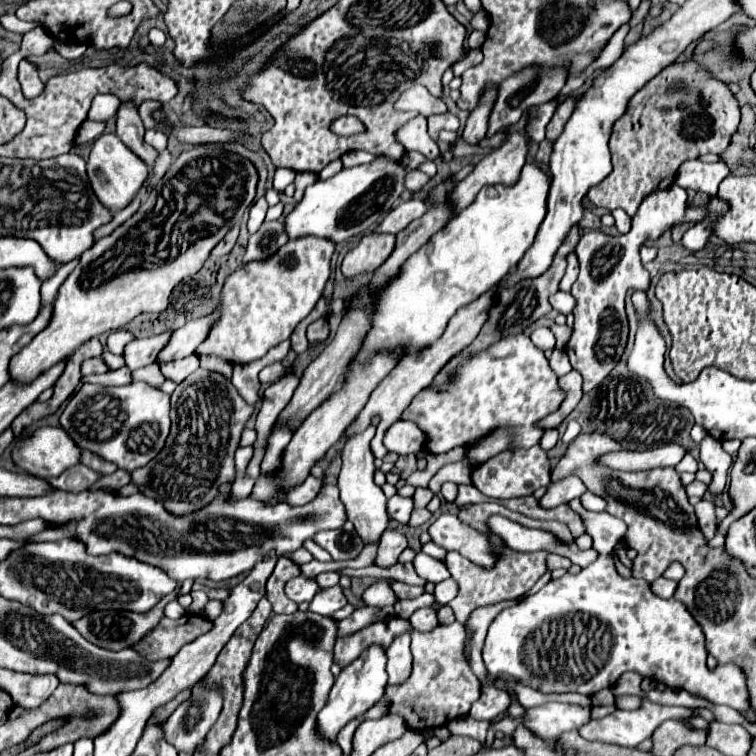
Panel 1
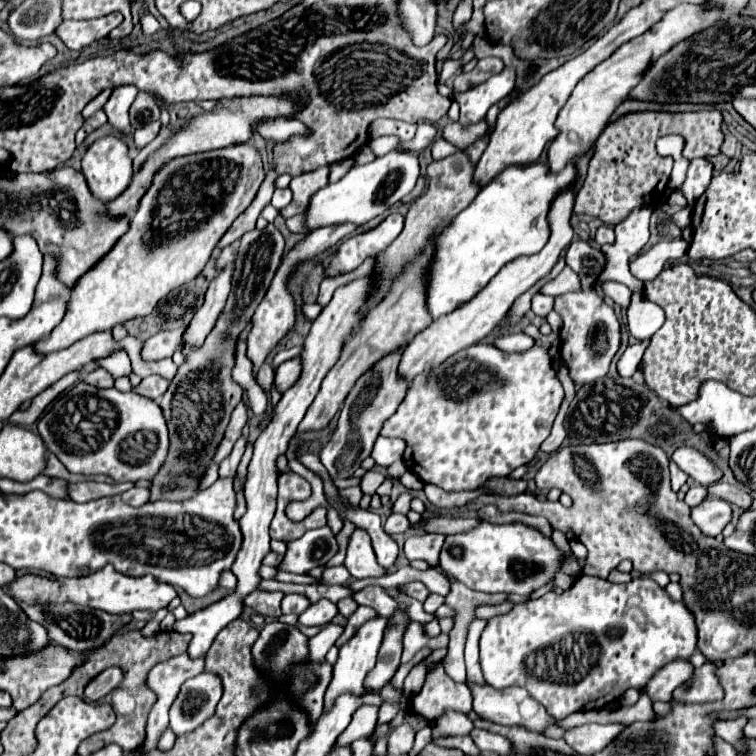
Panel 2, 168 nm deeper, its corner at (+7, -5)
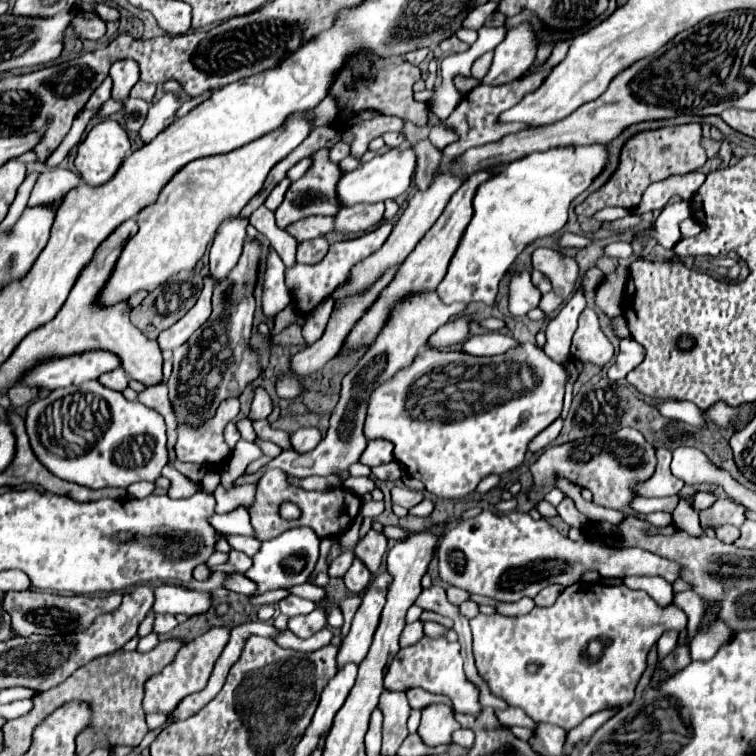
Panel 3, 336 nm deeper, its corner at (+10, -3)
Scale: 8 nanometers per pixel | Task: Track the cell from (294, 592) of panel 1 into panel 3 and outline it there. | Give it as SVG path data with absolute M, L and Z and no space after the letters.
M288 596L284 600L278 602L278 608L284 616L292 618L292 616L300 616L300 614L308 614L316 608L318 604L312 602L312 600L304 600L304 598L298 598L298 596Z

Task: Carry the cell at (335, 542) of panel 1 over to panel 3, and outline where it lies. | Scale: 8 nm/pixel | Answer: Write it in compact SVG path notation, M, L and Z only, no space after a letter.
M292 528L292 530L286 530L284 534L276 536L274 540L262 542L260 550L252 558L250 570L244 572L244 576L256 584L256 592L252 592L250 596L260 596L270 590L292 588L292 586L308 582L308 578L318 562L318 556L320 556L320 540L312 532L312 528Z

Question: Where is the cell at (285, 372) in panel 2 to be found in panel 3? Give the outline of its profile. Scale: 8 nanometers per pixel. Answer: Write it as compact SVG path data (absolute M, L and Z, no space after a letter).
M400 264L398 266L392 266L392 268L388 268L372 286L368 286L368 288L364 288L364 292L358 292L356 296L346 296L346 298L340 298L340 300L334 300L334 308L332 308L332 316L330 316L330 320L328 320L328 326L326 326L326 330L324 330L324 334L322 334L322 338L316 342L316 344L312 344L312 346L308 346L306 350L302 350L302 352L298 352L294 358L292 358L292 370L294 370L294 374L296 376L304 376L304 374L312 374L314 370L318 370L318 368L322 368L330 358L334 358L338 352L340 352L340 348L342 348L342 344L344 344L344 340L346 340L346 336L350 334L350 330L352 330L352 326L364 316L364 312L376 302L376 298L380 296L380 292L392 282L392 278L396 276L396 272L398 272L398 268L400 268Z

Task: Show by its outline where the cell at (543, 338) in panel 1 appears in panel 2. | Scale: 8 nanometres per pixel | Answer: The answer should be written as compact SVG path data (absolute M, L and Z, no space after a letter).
M523 332L521 334L505 334L505 336L497 338L497 340L493 340L493 344L497 348L501 346L501 350L507 350L507 352L525 352L531 346L535 346L535 338L531 338L531 336L523 334Z

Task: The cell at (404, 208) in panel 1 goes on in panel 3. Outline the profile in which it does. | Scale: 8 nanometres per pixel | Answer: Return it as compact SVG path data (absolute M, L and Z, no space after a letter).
M384 222L374 232L368 232L364 236L354 238L354 240L342 240L342 242L330 244L328 254L320 262L316 262L316 264L296 264L292 268L286 268L284 280L286 280L286 288L288 288L288 294L292 298L292 304L294 304L296 312L302 314L302 316L308 316L320 302L324 302L340 286L344 286L350 280L350 270L358 262L362 262L368 254L374 254L376 250L380 250L380 246L386 242L390 232L392 232L392 224Z

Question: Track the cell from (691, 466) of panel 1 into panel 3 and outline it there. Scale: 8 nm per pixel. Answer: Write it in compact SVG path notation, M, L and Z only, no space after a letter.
M656 448L656 472L642 484L636 484L634 492L644 498L660 498L660 496L674 496L684 488L684 482L670 472L672 452L668 448Z

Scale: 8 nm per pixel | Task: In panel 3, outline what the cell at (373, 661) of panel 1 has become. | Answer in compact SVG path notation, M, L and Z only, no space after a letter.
M386 570L372 578L366 594L362 596L362 604L354 616L352 628L348 636L342 640L342 646L338 652L338 666L348 664L348 662L360 664L364 656L368 654L372 636L378 628L380 612L386 602L386 592L388 592L390 582L392 582L392 576Z

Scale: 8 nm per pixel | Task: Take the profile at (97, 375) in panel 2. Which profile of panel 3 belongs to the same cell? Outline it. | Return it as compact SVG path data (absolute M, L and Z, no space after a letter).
M116 368L114 372L106 372L106 374L100 376L98 380L100 380L100 384L104 384L106 388L116 390L116 392L122 392L122 390L128 388L128 380L130 380L130 378L126 376L126 372L124 372L122 368Z

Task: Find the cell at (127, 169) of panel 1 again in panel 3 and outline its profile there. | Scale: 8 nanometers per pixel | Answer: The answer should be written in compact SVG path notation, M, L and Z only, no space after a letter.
M102 120L78 144L74 166L84 182L100 186L116 174L128 152L130 140L126 130L116 120Z

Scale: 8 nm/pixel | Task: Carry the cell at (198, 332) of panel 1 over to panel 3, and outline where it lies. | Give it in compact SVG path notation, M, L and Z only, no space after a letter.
M232 216L232 220L224 220L220 232L216 232L210 248L210 272L214 278L224 280L236 266L246 240L246 226L248 220L242 216Z

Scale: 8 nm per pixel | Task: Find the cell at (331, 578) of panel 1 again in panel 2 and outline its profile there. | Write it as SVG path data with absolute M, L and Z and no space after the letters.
M333 566L333 568L325 568L319 582L321 584L347 584L349 578L351 578L351 574L345 566Z

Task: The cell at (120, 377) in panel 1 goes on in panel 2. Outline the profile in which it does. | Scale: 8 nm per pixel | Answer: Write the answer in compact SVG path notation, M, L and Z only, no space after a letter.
M151 375L144 378L140 384L132 388L132 391L151 398L152 400L159 400L162 395L167 391L169 381L159 375Z

